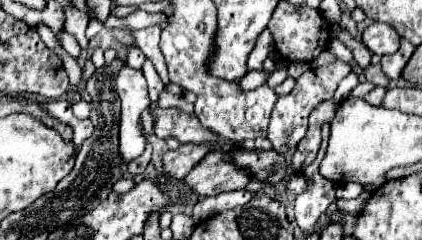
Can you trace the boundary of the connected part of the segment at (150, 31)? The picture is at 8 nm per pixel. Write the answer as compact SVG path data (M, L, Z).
M154 25L154 27L148 27L148 29L140 29L136 31L129 30L129 33L134 37L134 39L136 39L136 43L138 43L138 47L142 49L142 53L146 55L146 59L150 59L150 61L152 61L152 65L154 65L156 73L160 75L162 83L164 83L164 85L168 85L168 83L170 83L170 79L168 79L168 71L166 71L164 55L160 53L160 47L158 47L162 29L160 29L158 25Z

